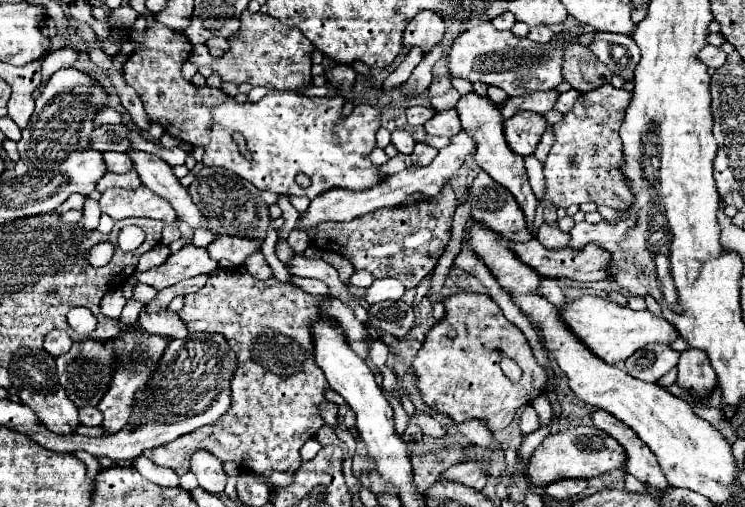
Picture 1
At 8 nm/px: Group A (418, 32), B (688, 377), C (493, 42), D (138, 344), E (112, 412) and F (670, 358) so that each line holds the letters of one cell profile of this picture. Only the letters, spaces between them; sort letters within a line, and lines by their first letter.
A
B
C
D E
F

